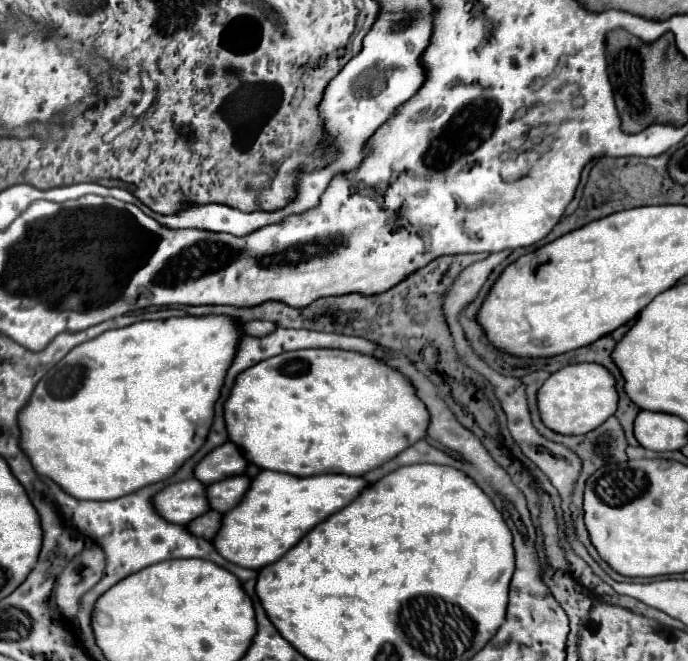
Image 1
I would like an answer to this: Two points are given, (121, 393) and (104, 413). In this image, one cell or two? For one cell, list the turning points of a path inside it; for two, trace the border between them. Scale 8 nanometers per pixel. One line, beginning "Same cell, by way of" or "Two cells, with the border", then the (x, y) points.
Same cell, by way of (101, 411)

